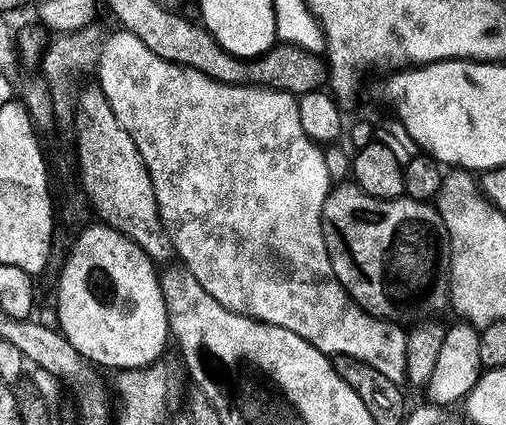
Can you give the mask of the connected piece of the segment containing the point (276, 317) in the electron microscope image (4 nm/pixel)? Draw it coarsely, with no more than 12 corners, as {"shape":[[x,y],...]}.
{"shape":[[116,30],[98,86],[179,263],[403,385],[322,234],[299,99]]}

